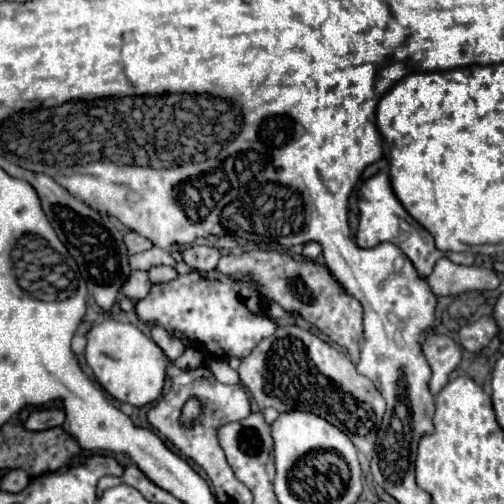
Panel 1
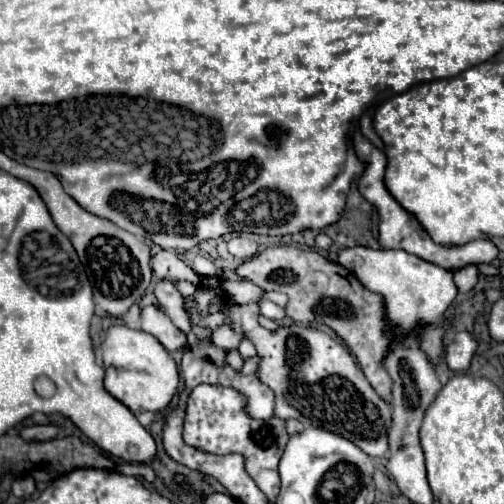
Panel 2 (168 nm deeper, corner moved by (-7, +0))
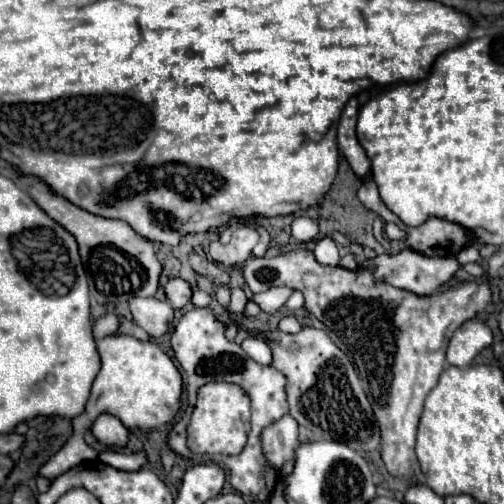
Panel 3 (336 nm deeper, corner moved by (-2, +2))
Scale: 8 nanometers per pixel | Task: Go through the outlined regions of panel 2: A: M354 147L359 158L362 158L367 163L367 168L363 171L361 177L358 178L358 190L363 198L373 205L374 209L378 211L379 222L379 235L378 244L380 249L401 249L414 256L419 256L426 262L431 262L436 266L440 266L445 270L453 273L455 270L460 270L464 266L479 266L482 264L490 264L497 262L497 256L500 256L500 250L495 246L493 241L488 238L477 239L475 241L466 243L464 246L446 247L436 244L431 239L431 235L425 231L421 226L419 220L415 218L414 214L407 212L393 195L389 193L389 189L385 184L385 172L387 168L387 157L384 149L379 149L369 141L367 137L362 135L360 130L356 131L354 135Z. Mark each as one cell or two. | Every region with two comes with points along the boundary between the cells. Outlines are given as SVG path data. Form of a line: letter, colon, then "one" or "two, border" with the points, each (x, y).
A: one

